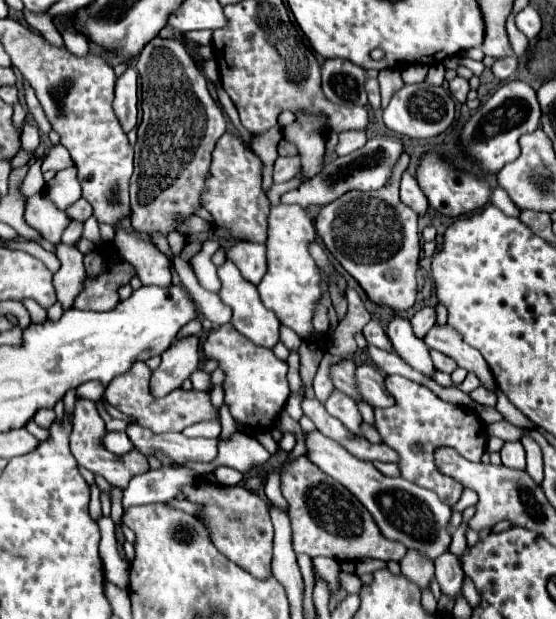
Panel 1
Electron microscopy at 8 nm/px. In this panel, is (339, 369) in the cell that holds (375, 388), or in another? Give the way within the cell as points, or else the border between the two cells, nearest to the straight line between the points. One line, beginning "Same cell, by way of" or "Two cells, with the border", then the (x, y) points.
Two cells, with the border (358, 363), (355, 373), (357, 385), (360, 394), (367, 400), (367, 402)

